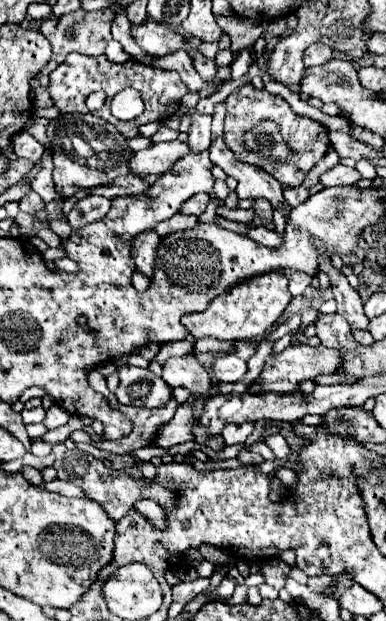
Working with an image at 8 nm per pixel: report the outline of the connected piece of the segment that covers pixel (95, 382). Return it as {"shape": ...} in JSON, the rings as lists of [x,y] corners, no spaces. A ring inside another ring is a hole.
{"shape":[[[93,369],[88,375],[88,380],[90,386],[95,391],[102,394],[108,400],[110,406],[112,406],[113,393],[110,392],[106,386],[107,385],[106,378],[97,369]]]}

